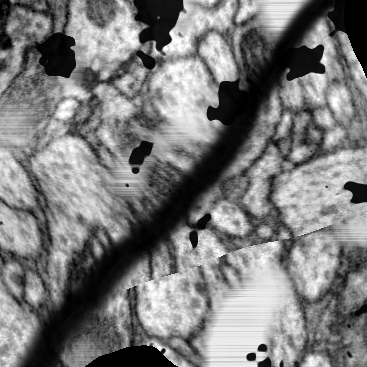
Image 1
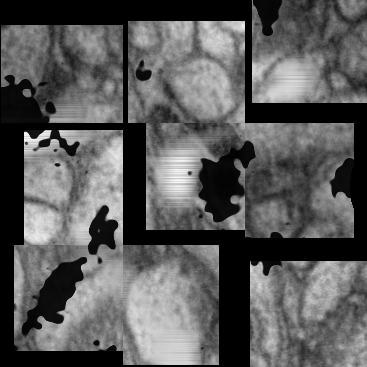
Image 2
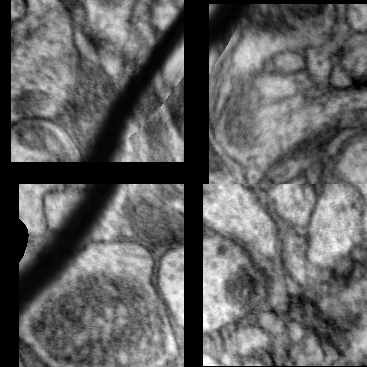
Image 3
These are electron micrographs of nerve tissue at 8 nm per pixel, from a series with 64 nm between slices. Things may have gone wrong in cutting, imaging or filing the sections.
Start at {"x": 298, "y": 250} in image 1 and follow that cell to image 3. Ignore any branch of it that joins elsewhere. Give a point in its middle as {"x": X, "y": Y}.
{"x": 337, "y": 223}

